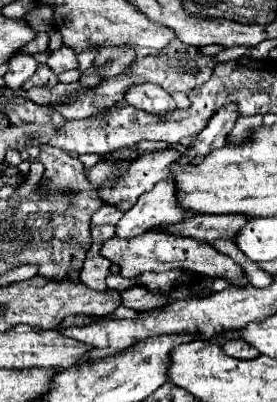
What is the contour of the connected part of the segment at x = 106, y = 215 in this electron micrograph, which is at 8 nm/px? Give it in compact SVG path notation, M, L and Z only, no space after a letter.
M102 204L101 207L91 217L91 226L112 224L116 225L122 218L124 212L117 208Z

